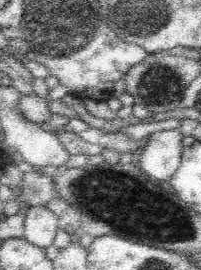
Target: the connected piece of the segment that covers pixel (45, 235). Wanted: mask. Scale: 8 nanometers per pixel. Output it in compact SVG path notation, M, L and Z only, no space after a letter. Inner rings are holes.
M47 205L28 206L24 215L23 236L38 247L47 248L53 244L59 229L57 215Z

